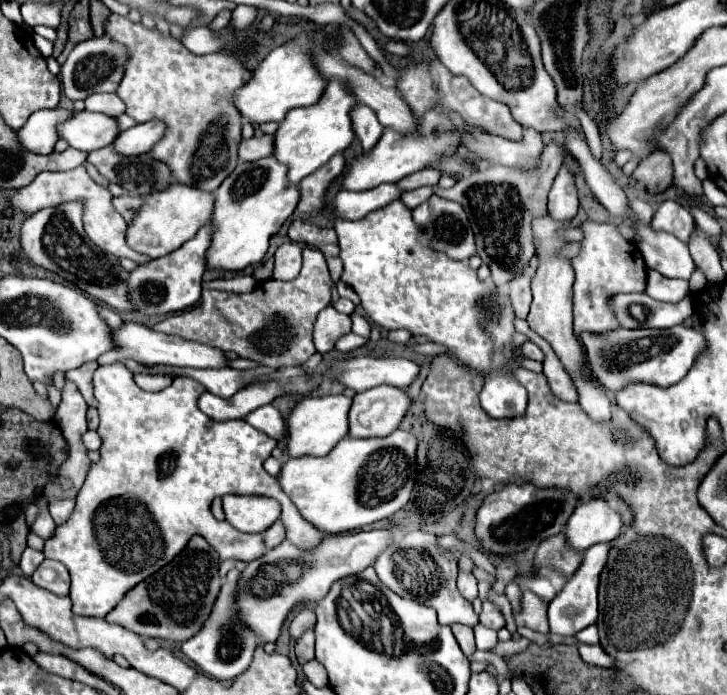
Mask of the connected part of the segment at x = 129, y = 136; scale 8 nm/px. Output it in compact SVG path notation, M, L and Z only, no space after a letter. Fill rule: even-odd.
M160 121L140 123L140 125L134 125L134 127L118 133L112 149L124 157L136 157L136 155L150 151L150 147L154 143L158 143L162 139L162 135L164 135L164 125Z

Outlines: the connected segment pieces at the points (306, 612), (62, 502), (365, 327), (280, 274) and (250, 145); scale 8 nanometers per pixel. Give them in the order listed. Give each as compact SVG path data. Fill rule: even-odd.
M300 609L300 611L296 611L294 619L290 621L288 633L290 633L290 637L292 637L294 641L298 641L298 639L304 635L304 631L308 631L308 629L314 627L314 623L316 623L314 611L310 611L310 609Z
M50 499L48 509L50 509L50 515L52 515L54 523L60 525L68 519L70 511L74 509L74 499Z
M352 313L350 315L350 319L352 319L352 332L363 337L368 337L370 335L370 324L364 319L364 317L360 317L360 315L356 315L356 313Z
M284 243L274 255L274 279L294 281L302 265L302 247L298 243Z
M262 135L260 139L258 137L252 137L252 139L246 139L238 145L238 159L240 161L258 161L262 157L268 157L270 151L272 151L272 135Z

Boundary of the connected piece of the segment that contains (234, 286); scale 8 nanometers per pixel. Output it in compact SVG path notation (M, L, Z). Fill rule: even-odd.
M238 275L234 279L214 279L208 283L202 283L204 289L218 289L218 291L228 291L228 293L250 293L256 287L254 277Z

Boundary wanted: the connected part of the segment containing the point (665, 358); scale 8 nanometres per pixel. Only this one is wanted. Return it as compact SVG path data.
M678 325L670 329L614 329L606 335L582 335L582 345L586 345L588 369L594 379L608 391L618 391L628 383L644 381L660 387L676 385L692 369L696 359L706 353L706 339L694 327Z

